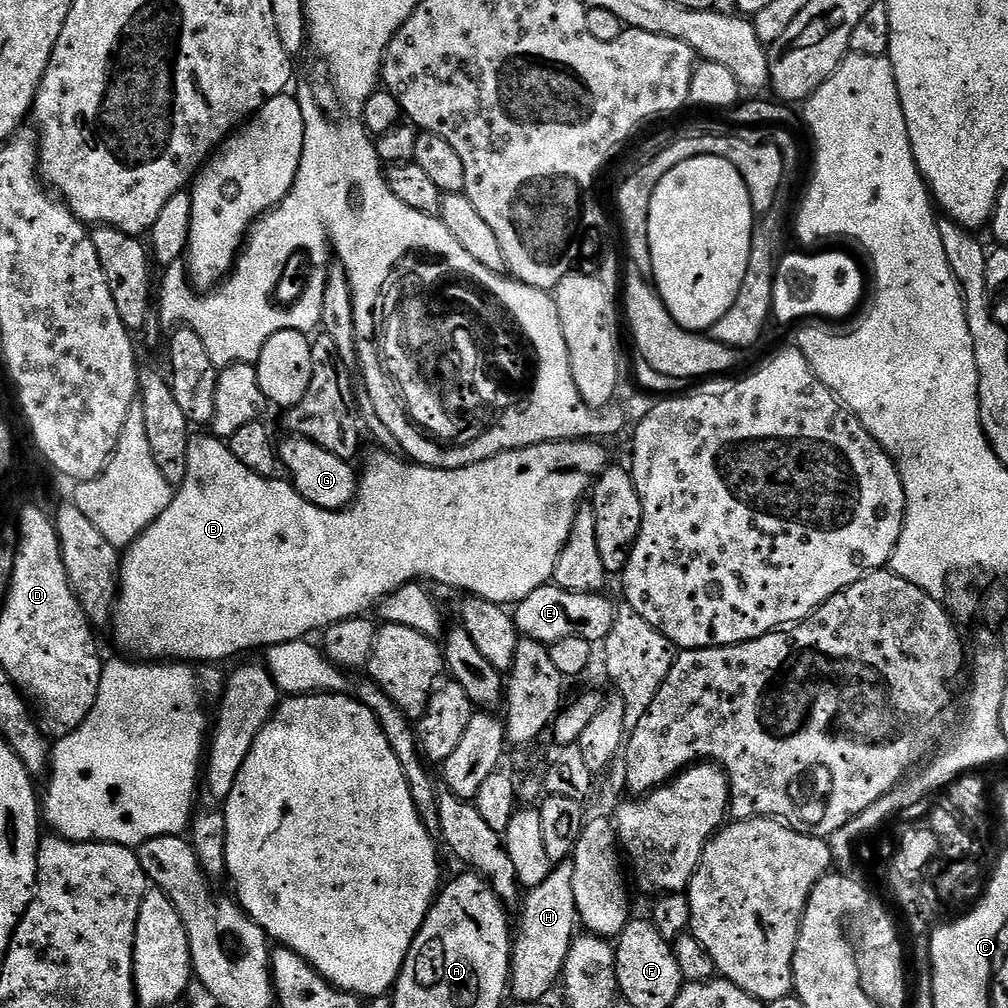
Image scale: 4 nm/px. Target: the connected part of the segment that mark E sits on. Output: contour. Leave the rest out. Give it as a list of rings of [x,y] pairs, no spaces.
[[[549,582],[515,605],[516,629],[521,637],[537,640],[549,646],[557,644],[567,636],[603,642],[614,626],[616,607],[615,603],[608,601],[600,592],[562,590],[556,583]]]

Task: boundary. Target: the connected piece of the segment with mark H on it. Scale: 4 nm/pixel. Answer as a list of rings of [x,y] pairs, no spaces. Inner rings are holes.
[[[571,862],[555,865],[546,882],[527,889],[523,904],[524,909],[520,912],[520,936],[518,932],[512,945],[510,996],[524,1004],[532,1004],[535,1000],[542,999],[555,984],[557,987],[564,974],[564,963],[570,954],[570,946],[578,935],[574,866]]]

